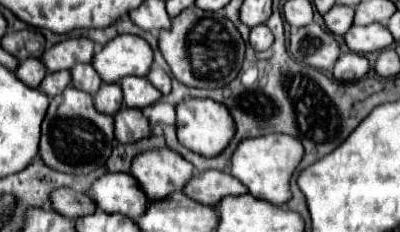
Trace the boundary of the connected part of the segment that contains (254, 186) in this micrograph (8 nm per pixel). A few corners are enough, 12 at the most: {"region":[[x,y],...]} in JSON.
{"region":[[272,133],[244,139],[230,173],[254,197],[284,205],[302,143]]}

